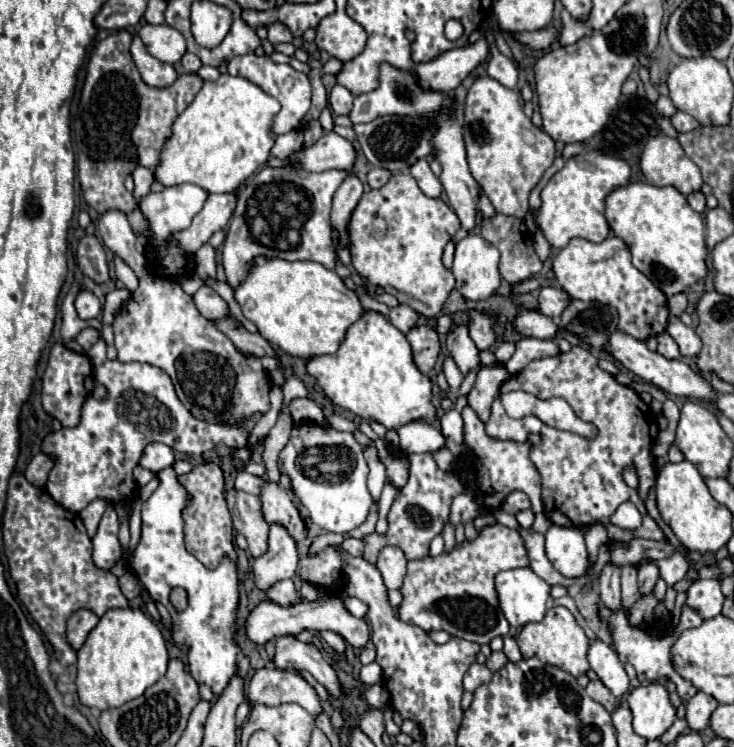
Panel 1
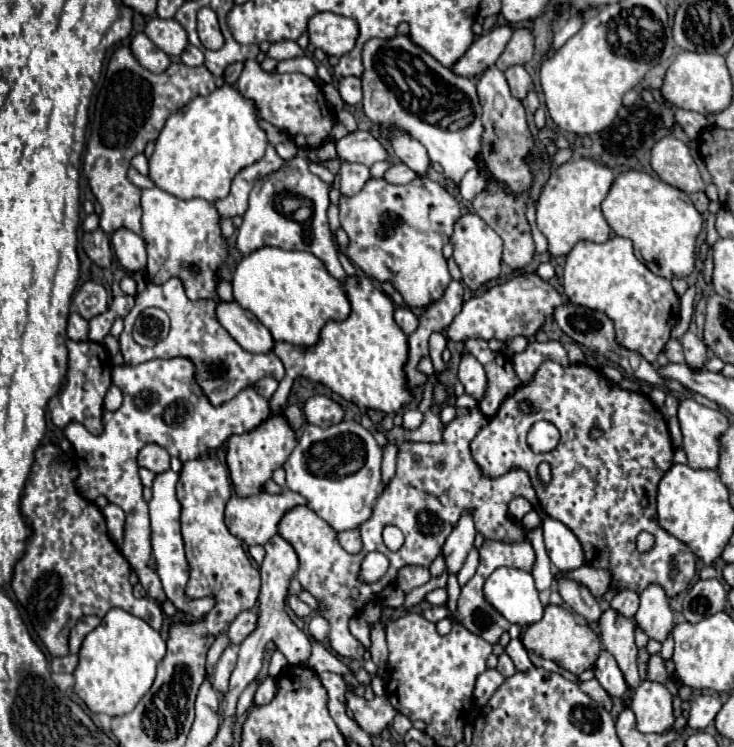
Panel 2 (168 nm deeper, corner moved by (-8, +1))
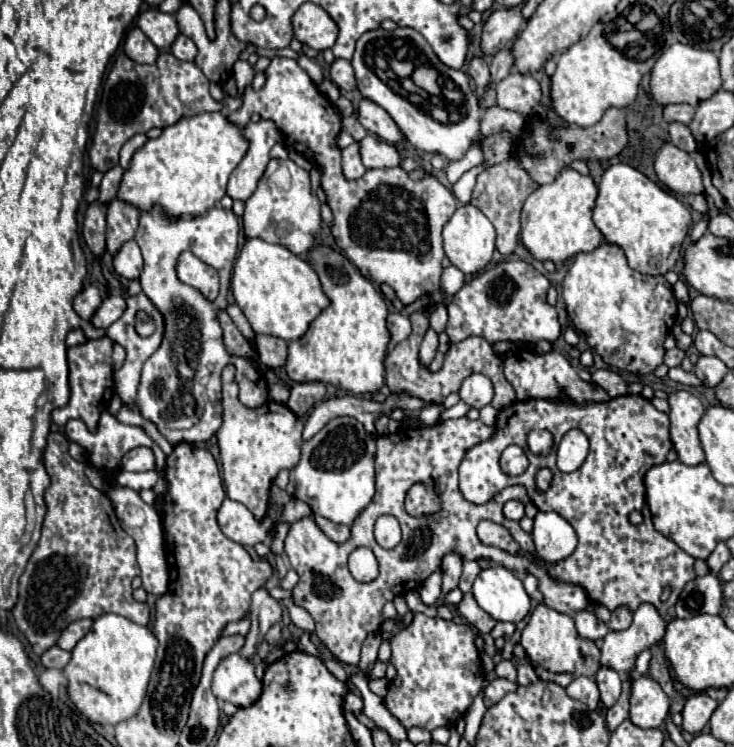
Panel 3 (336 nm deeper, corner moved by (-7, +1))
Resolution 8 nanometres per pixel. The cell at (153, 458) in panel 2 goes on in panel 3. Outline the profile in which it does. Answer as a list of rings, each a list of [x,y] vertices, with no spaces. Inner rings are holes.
[[[149,447],[131,449],[121,461],[121,469],[125,469],[125,471],[149,471],[149,469],[155,469],[153,451]]]

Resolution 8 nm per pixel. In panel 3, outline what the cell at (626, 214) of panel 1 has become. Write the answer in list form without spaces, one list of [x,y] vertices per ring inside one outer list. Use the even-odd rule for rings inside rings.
[[[615,163],[601,175],[593,221],[607,243],[625,251],[627,261],[635,271],[665,275],[679,259],[683,239],[691,225],[691,213],[679,199],[669,195],[631,165]]]

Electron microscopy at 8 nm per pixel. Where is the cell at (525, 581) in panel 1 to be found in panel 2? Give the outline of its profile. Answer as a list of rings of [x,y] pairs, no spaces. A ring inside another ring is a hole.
[[[498,567],[484,583],[484,595],[488,603],[492,603],[510,623],[516,625],[532,625],[542,619],[544,605],[538,597],[538,589],[534,585],[534,577],[528,571],[520,571],[514,567]]]

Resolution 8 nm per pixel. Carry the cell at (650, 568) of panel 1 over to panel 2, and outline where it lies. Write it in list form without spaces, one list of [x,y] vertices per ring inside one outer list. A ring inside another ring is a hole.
[[[652,583],[640,593],[640,609],[636,613],[636,623],[640,629],[648,633],[648,637],[656,641],[664,641],[666,635],[672,631],[674,613],[670,609],[670,601],[666,597],[666,591]]]

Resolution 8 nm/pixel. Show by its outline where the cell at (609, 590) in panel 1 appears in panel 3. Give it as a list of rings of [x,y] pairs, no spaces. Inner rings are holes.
[[[627,679],[623,683],[623,693],[621,693],[619,701],[611,709],[607,709],[605,723],[607,723],[609,731],[615,731],[627,719],[627,715],[629,715],[629,693],[631,693],[631,681]]]

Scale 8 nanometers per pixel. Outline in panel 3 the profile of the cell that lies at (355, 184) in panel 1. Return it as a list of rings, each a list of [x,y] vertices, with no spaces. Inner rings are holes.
[[[351,143],[349,147],[343,149],[343,173],[347,179],[359,179],[367,169],[361,163],[359,155],[359,143]]]

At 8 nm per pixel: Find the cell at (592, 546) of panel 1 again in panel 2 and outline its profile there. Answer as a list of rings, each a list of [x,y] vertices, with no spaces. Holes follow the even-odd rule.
[[[554,579],[558,593],[562,595],[562,599],[566,601],[566,605],[582,615],[586,621],[598,621],[602,611],[598,607],[598,601],[594,599],[594,595],[586,589],[580,587],[580,583],[572,583],[572,579]]]

